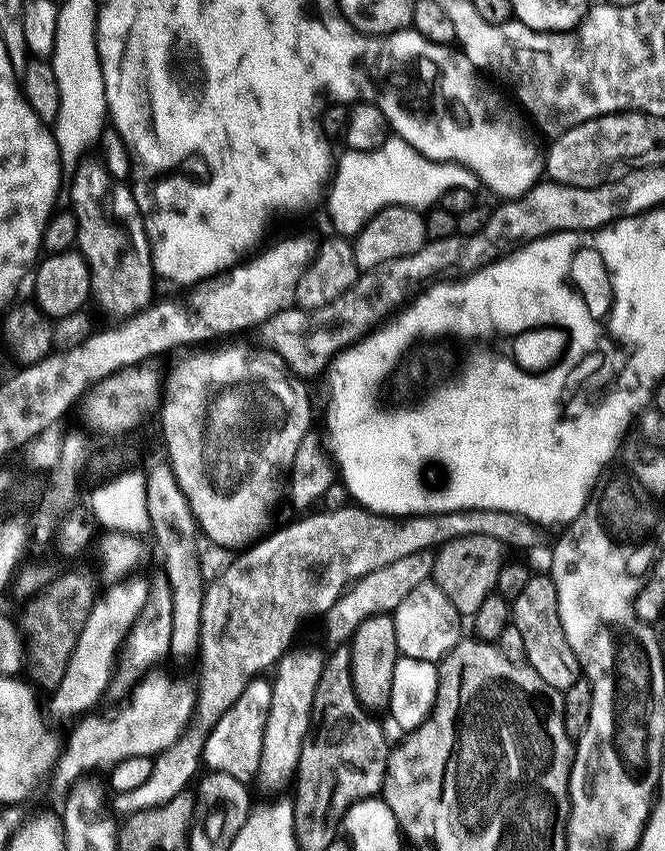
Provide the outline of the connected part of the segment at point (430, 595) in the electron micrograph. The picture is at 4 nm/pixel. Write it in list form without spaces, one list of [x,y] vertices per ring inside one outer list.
[[[434,582],[410,590],[410,594],[406,594],[402,602],[398,602],[395,612],[390,616],[390,626],[394,630],[400,655],[433,662],[443,660],[446,653],[462,639],[460,623],[460,611]]]

